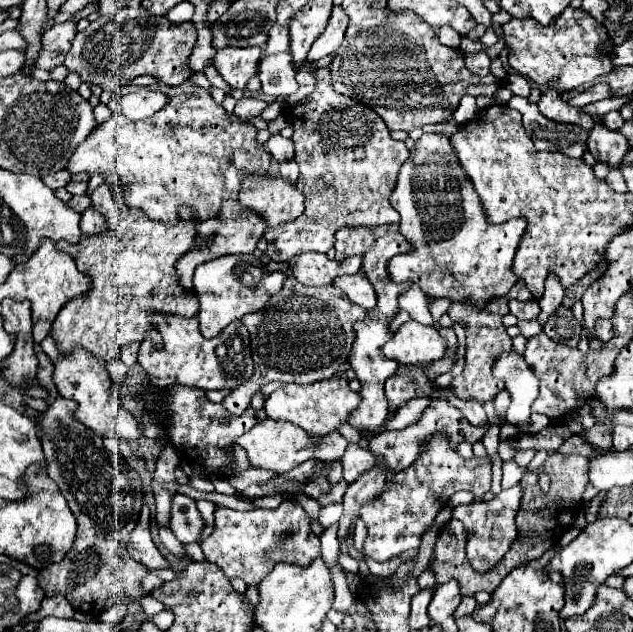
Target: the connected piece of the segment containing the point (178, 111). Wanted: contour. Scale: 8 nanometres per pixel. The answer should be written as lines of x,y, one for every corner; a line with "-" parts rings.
186,79
178,87
168,87
168,91
178,91
178,95
172,95
168,107
144,121
130,121
124,117
120,109
122,96
113,96
107,104
112,110
110,121
98,125
94,135
90,135
86,143
80,143
66,169
70,173
116,175
118,185
124,191
126,205
140,209
154,221
174,225
180,219
178,207
192,207
196,219
206,221
218,215
224,199
238,199
238,191
246,175
268,175
270,159
266,151
256,143
256,127
242,123
236,115
226,115
224,107
216,105
212,95
206,89
198,87
192,79

